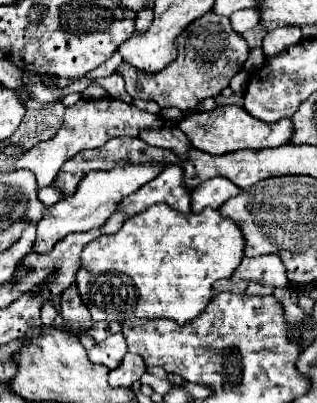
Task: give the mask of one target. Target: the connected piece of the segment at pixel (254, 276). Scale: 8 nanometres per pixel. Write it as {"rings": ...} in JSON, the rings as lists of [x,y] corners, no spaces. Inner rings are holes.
{"rings":[[[275,254],[269,256],[257,256],[257,258],[243,258],[239,268],[231,276],[233,282],[239,280],[249,280],[249,282],[263,282],[273,288],[287,286],[287,276],[285,276],[285,266],[281,258]]]}

